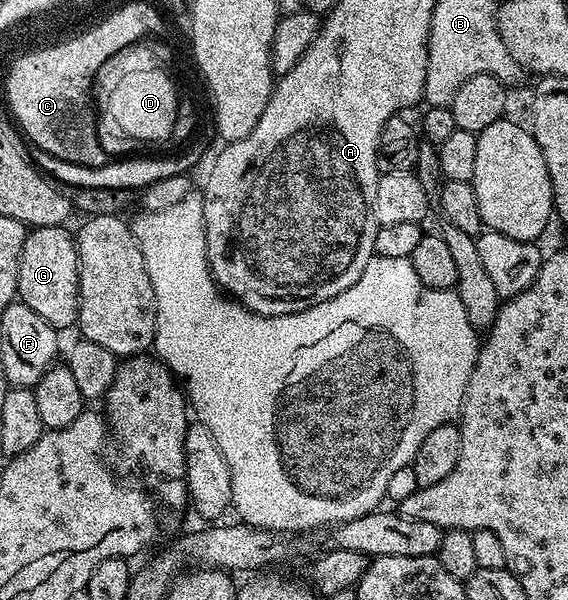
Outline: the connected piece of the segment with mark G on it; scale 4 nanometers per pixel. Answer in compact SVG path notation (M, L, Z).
M65 225L30 228L19 255L17 297L58 331L72 330L79 315L79 255L74 234L67 230Z

